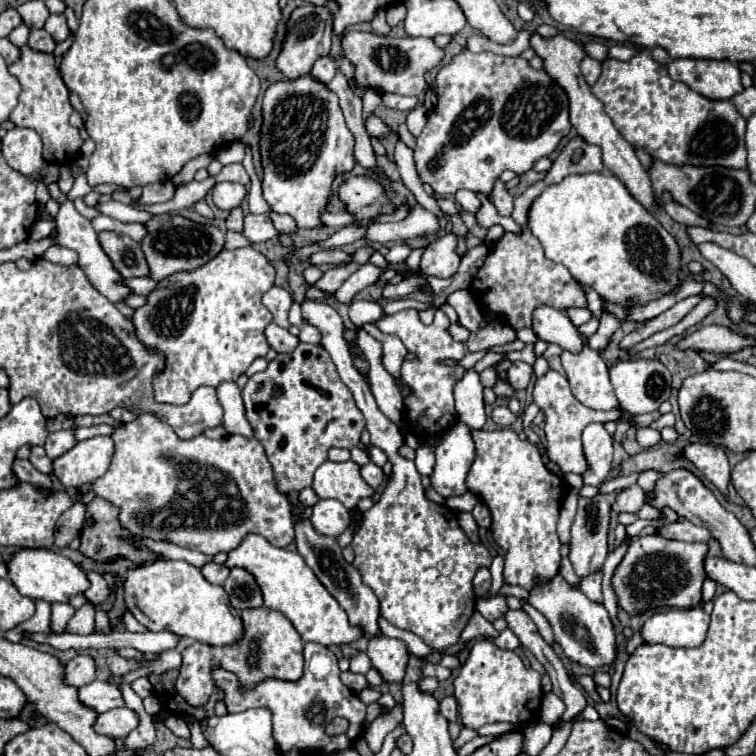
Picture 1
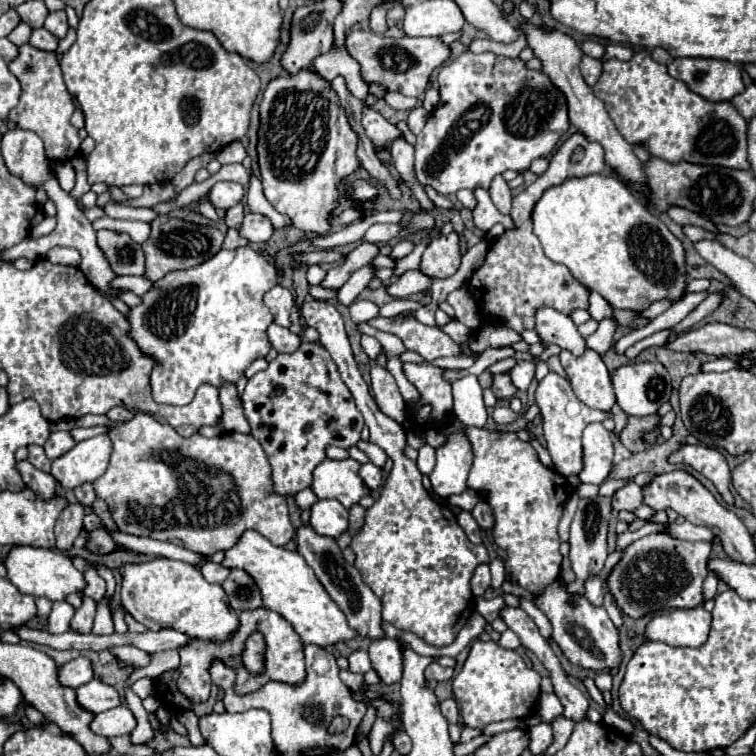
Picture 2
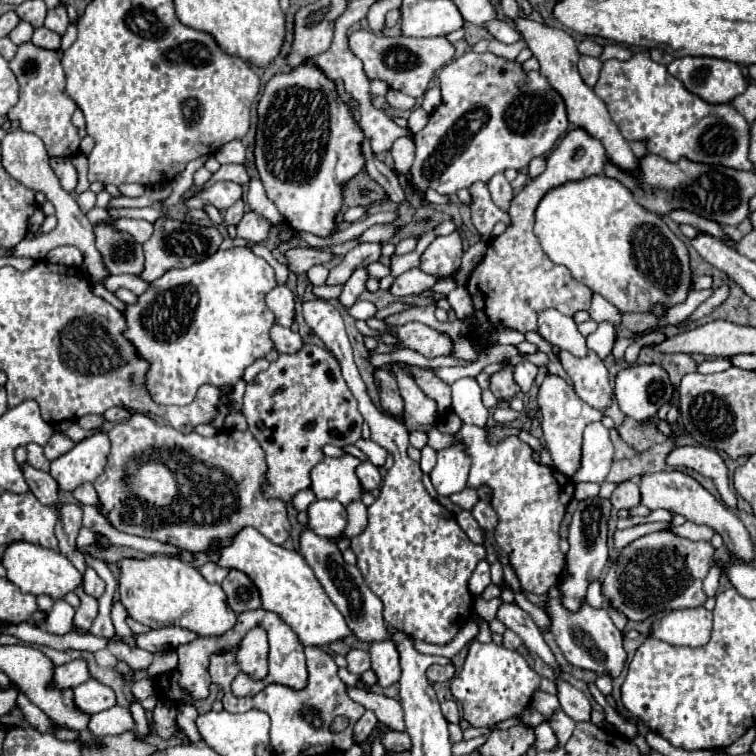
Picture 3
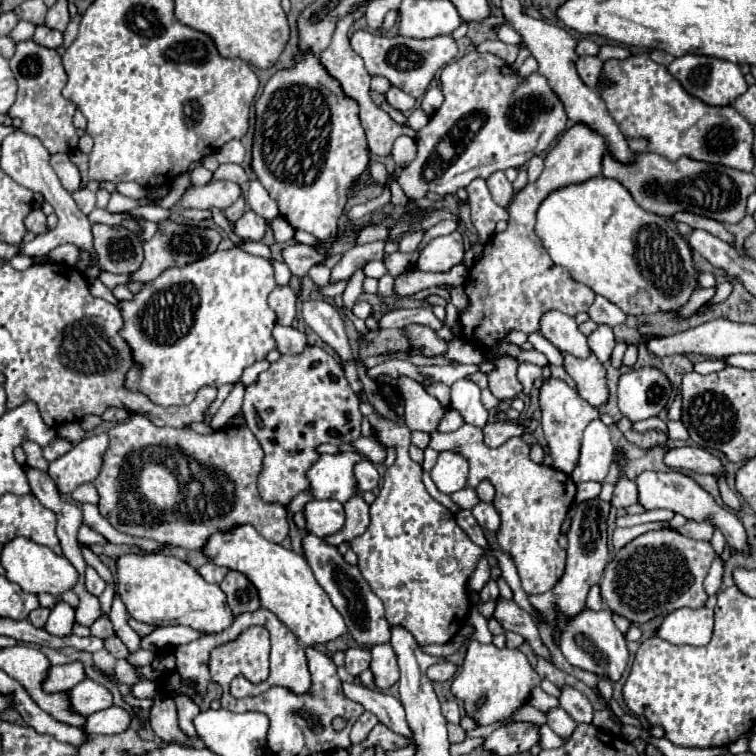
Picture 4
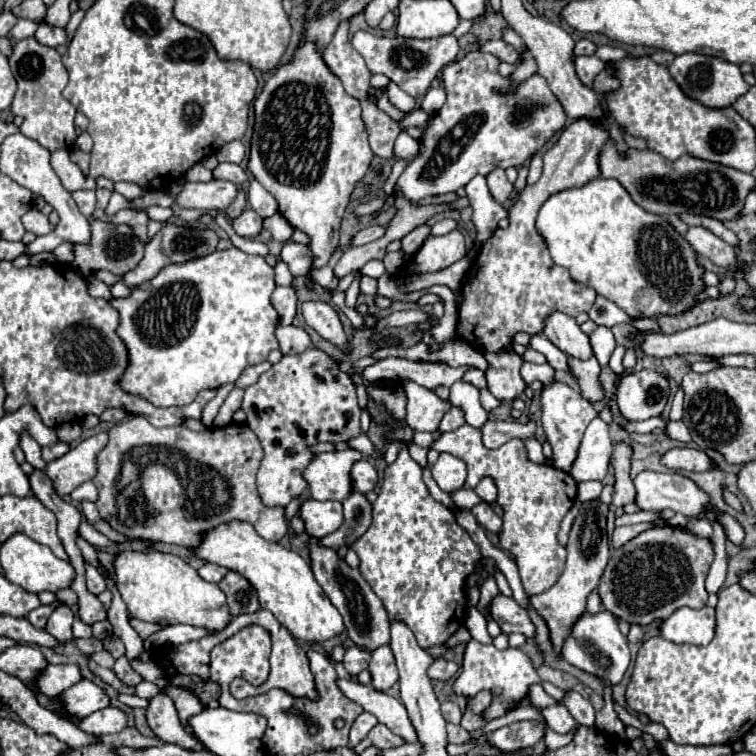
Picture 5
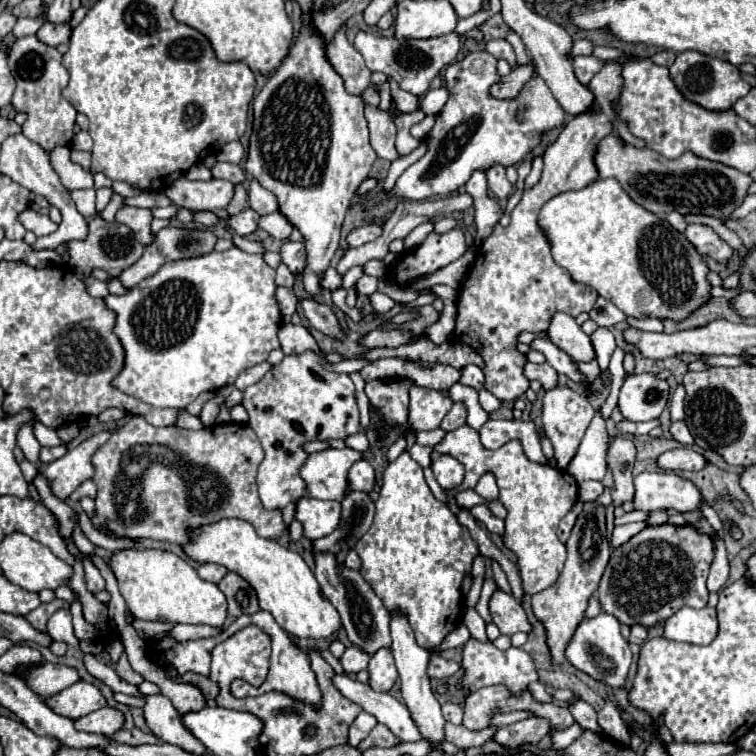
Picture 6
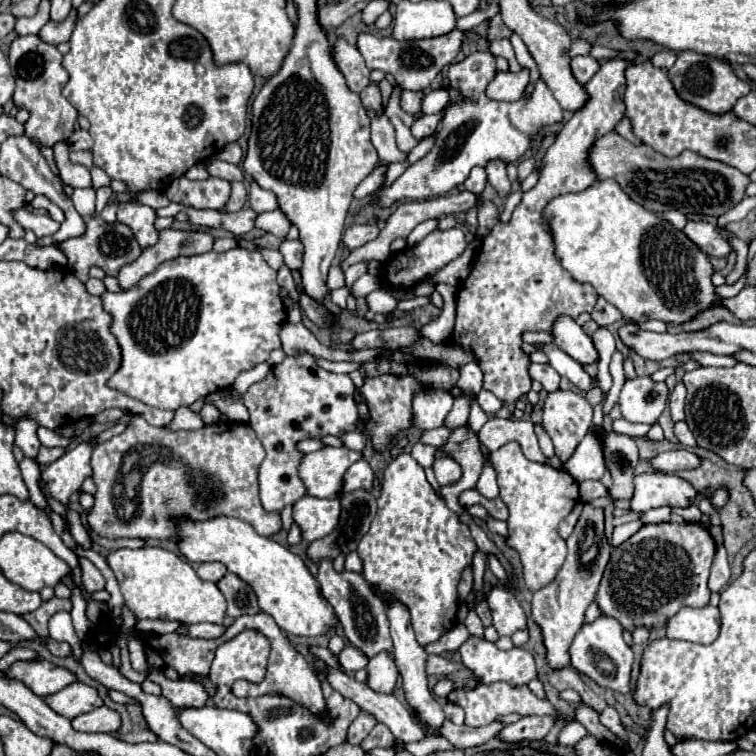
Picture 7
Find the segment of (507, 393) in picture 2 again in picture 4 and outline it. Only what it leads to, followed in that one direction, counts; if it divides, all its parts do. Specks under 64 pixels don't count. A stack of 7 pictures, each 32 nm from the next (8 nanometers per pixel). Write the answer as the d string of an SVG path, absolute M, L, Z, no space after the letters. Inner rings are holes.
M510 356L498 358L494 360L496 370L488 374L490 380L490 392L498 398L498 400L512 400L522 392L522 384L516 378L516 368L518 362Z

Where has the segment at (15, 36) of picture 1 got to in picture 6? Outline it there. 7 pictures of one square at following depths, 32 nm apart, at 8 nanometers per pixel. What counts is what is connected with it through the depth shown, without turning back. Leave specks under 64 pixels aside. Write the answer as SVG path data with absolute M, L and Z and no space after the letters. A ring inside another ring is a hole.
M38 16L38 18L18 18L12 34L16 38L24 38L24 36L30 36L30 34L36 34L38 28L46 22L44 16Z

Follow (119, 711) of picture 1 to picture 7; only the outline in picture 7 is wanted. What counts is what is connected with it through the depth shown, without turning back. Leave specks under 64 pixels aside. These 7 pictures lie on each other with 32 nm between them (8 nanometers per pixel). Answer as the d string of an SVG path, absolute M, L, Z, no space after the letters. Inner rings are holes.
M100 706L88 714L80 714L72 720L74 730L78 732L104 732L114 734L122 724L122 718L116 710L110 710L106 706Z

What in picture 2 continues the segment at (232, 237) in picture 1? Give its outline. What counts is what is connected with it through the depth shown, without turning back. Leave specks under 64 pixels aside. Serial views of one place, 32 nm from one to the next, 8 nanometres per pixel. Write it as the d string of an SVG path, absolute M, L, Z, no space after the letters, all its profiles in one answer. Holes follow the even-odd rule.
M228 230L226 232L226 242L224 242L224 248L240 248L240 246L248 246L250 242L244 240L236 230Z

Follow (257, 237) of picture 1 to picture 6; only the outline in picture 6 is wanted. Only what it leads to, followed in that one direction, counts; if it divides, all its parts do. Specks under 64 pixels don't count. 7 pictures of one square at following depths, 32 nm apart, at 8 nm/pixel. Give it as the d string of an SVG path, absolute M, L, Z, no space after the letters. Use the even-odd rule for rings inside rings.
M246 208L240 214L230 216L228 224L236 230L236 234L250 236L250 234L254 234L258 230L258 220L260 220L260 214L256 214L252 208Z

